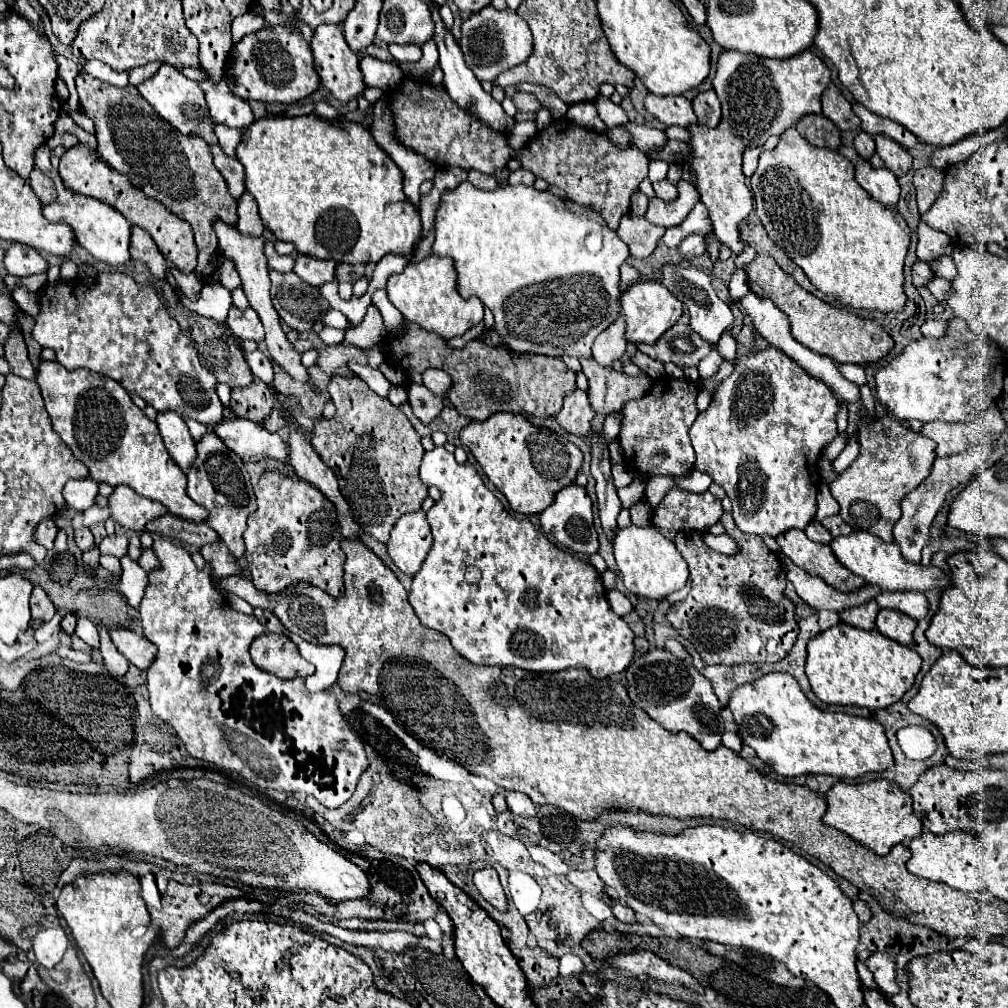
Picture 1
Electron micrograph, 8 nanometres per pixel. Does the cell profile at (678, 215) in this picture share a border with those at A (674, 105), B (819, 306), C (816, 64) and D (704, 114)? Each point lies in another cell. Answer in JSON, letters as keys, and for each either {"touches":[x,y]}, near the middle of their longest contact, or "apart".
{"A":"apart","B":"apart","C":{"touches":[697,193]},"D":"apart"}

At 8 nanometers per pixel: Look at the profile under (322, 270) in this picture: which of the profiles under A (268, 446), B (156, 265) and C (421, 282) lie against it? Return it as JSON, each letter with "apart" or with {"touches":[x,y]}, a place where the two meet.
{"A":"apart","B":"apart","C":"apart"}

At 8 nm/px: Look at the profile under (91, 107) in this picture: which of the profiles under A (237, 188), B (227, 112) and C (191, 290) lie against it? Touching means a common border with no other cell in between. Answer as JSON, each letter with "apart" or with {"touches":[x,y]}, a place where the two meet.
{"A":{"touches":[221,175]},"B":"apart","C":{"touches":[198,277]}}

